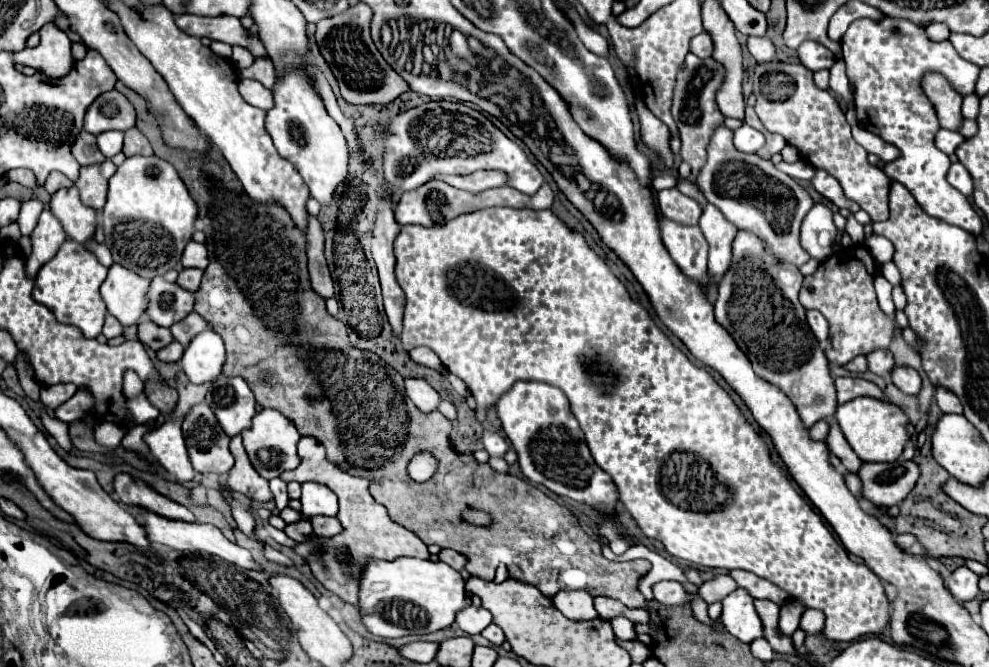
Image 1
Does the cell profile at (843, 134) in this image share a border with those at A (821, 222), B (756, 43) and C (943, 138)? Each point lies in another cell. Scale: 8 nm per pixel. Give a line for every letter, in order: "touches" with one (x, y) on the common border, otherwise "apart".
A: apart
B: touches (767, 62)
C: apart

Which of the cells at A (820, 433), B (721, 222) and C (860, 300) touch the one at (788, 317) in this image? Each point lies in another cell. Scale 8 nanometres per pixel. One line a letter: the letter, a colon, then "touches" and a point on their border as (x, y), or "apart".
A: touches (819, 420)
B: touches (730, 260)
C: touches (798, 295)

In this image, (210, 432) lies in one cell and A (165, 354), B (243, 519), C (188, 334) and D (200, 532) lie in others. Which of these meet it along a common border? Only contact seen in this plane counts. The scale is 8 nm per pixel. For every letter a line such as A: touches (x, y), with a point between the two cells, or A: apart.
A: apart
B: apart
C: apart
D: apart

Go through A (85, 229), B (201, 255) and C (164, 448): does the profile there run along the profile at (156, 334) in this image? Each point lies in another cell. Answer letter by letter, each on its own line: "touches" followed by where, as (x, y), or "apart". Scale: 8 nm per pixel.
A: apart
B: apart
C: apart

